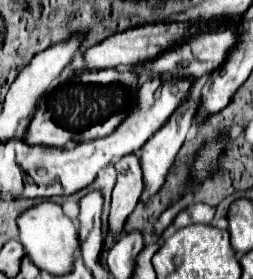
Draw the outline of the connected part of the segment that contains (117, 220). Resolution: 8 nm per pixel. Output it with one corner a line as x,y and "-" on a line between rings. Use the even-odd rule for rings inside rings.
136,154
122,156
116,164
118,182
112,192
112,208
110,208
110,234
118,236
122,232
124,220
138,204
144,192
144,176
140,158

